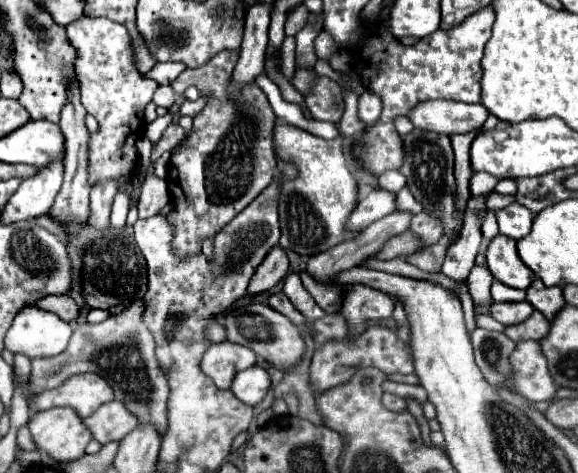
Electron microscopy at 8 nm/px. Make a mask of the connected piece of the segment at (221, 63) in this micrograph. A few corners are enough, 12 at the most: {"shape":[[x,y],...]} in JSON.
{"shape":[[238,51],[171,84],[210,95],[172,155],[176,253],[202,251],[276,175],[260,87]]}

